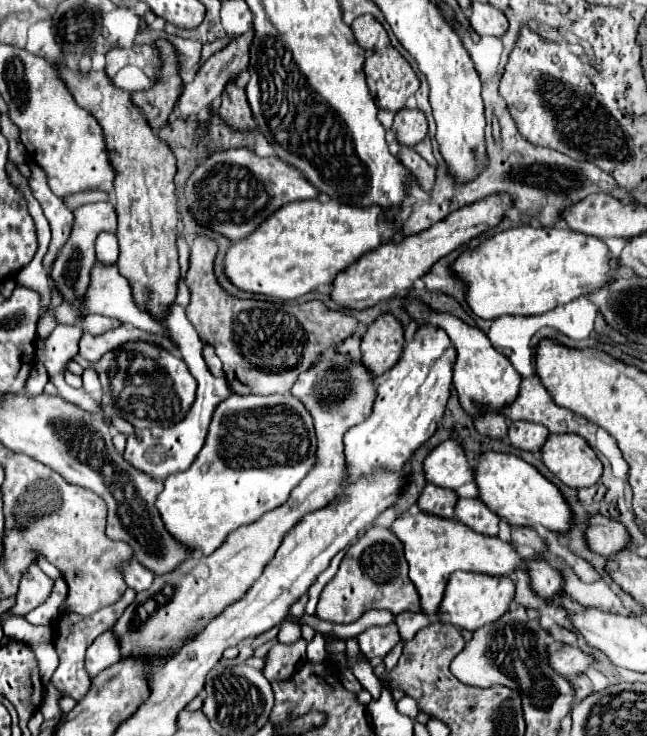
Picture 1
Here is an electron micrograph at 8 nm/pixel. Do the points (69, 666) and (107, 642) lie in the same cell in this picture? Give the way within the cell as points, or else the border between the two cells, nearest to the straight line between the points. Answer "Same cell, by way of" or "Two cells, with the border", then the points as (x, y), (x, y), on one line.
Two cells, with the border (91, 678), (85, 668), (85, 656), (88, 647), (95, 641), (95, 638), (106, 632), (107, 628), (113, 628)

